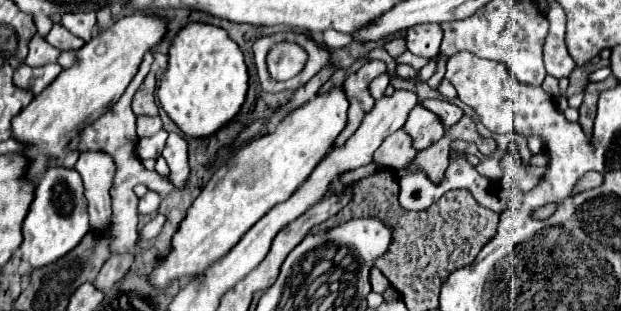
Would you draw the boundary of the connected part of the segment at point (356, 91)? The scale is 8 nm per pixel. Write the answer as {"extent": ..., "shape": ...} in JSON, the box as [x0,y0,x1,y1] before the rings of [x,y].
{"extent":[334,59,386,147],"shape":[[[368,59],[356,73],[350,73],[342,85],[346,99],[350,103],[348,107],[348,123],[344,127],[344,131],[338,135],[334,147],[340,147],[344,143],[344,139],[348,139],[350,135],[354,135],[356,125],[362,123],[364,113],[370,111],[370,107],[374,107],[374,99],[370,97],[370,93],[366,91],[368,83],[378,77],[380,73],[386,71],[386,63],[380,59]]]}

